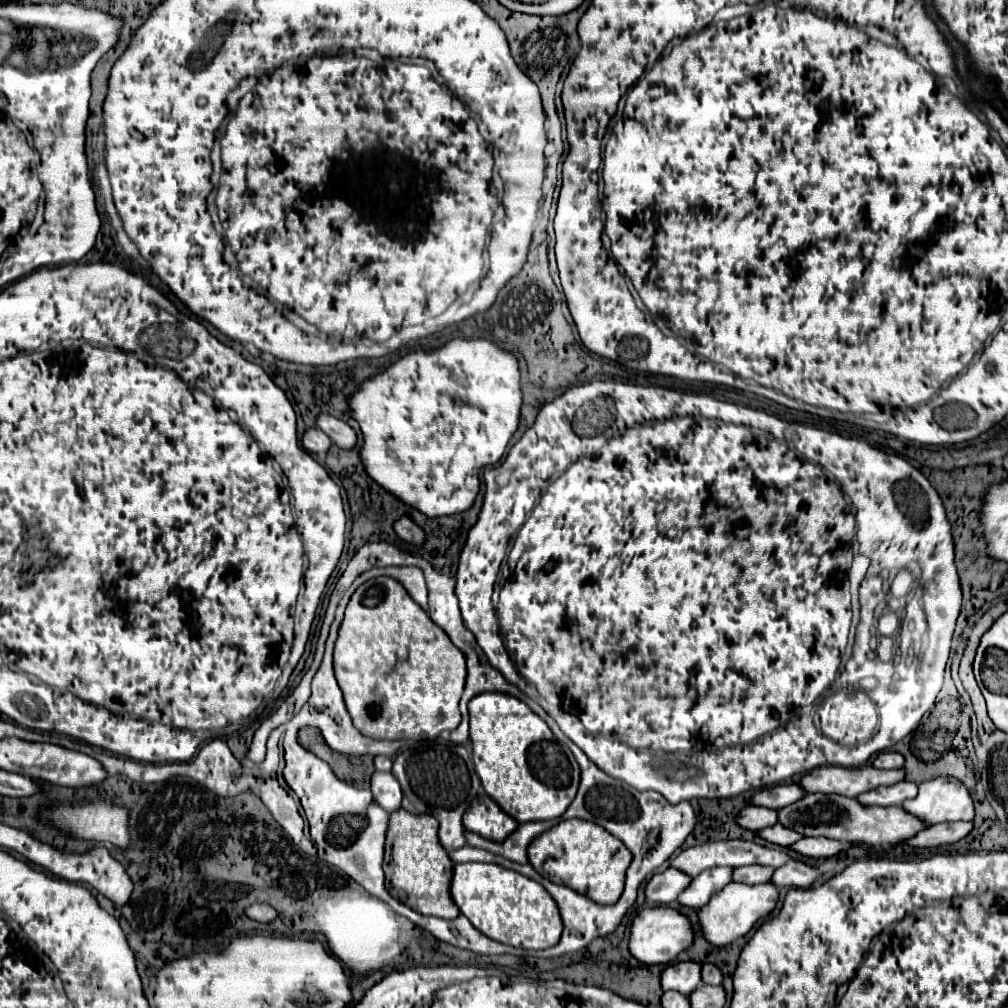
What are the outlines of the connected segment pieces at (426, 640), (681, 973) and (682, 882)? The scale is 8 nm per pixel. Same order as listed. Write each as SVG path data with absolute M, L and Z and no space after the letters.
M389 576L367 580L353 592L335 642L333 668L347 712L363 736L377 740L433 740L443 730L455 730L461 722L459 700L467 674L463 652L411 600L407 590Z
M671 962L661 972L661 986L663 990L677 990L689 996L701 984L701 964L689 962Z
M667 868L661 874L655 874L645 886L645 900L655 904L669 904L689 886L691 878L679 870Z

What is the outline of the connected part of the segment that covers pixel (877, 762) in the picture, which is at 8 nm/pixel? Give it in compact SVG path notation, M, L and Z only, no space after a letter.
M883 752L883 754L879 754L879 756L873 760L873 766L875 766L875 768L881 768L881 770L903 768L903 764L905 764L905 758L903 758L899 752Z

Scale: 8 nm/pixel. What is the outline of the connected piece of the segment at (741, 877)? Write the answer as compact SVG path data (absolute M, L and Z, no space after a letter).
M743 866L733 870L731 880L741 884L759 884L759 882L769 882L771 874L773 874L773 868L767 868L767 866Z

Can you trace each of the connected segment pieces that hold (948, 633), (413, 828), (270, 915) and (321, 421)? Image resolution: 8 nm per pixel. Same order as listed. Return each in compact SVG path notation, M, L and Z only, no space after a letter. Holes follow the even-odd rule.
M609 379L609 380L607 380L607 382L599 382L599 380L595 380L595 382L589 382L589 384L583 384L583 386L573 386L573 388L569 388L569 390L567 390L567 392L565 392L565 394L561 394L561 396L559 396L559 398L555 398L555 400L553 400L553 402L549 402L549 404L545 404L545 406L543 406L543 408L541 408L541 410L539 410L539 414L537 414L537 420L535 420L535 424L533 424L533 426L531 426L531 428L529 428L529 430L527 430L527 432L525 432L525 434L523 434L523 438L521 438L521 440L519 440L519 442L517 442L517 444L515 444L515 446L513 446L513 448L511 448L511 450L509 450L509 454L507 454L507 458L505 458L505 462L503 462L503 464L499 464L499 466L493 466L493 468L485 468L485 474L483 474L483 478L485 478L485 488L487 488L487 492L485 492L485 502L483 502L483 508L481 508L481 514L479 514L479 520L477 520L477 524L475 524L475 526L473 526L473 528L471 528L471 530L469 530L469 536L467 536L467 544L465 544L465 548L463 548L463 552L461 552L461 556L459 556L459 570L457 570L457 586L455 586L455 594L457 594L457 598L459 598L459 608L461 608L461 616L463 616L463 622L465 622L465 626L467 626L467 628L469 628L469 630L471 630L471 632L473 632L473 634L475 634L475 638L477 638L477 642L479 642L479 646L481 646L481 648L483 648L483 652L485 652L485 656L487 656L487 658L489 658L489 664L491 664L491 666L493 666L493 668L497 668L497 670L499 670L499 672L501 672L501 674L503 674L503 676L505 676L505 680L507 680L507 682L511 682L511 684L515 684L515 686L517 686L517 688L519 688L519 690L523 690L523 692L525 692L525 694L527 694L527 696L529 696L529 698L533 698L533 700L535 700L535 702L539 702L539 704L541 704L541 706L543 706L543 708L545 708L545 712L547 712L547 714L549 714L549 716L551 716L551 718L553 718L553 720L555 720L555 722L557 722L557 724L559 724L559 728L561 728L561 730L563 730L563 732L565 732L565 736L569 736L569 738L571 738L571 740L573 740L573 742L575 742L575 744L577 744L577 746L579 746L579 748L581 748L581 750L583 750L583 752L585 752L585 754L587 754L587 756L589 756L589 760L591 760L591 762L593 762L593 764L597 764L597 766L599 766L599 768L601 768L601 770L603 770L603 772L607 772L607 774L609 774L609 776L615 776L615 778L619 778L619 780L623 780L623 782L627 782L627 784L631 784L631 786L635 786L635 788L637 788L637 790L655 790L655 792L659 792L659 794L663 794L663 796L665 796L665 798L667 798L667 800L669 800L669 802L671 802L671 804L677 804L677 802L681 802L681 800L691 800L691 798L731 798L731 796L737 796L737 794L741 794L741 792L745 792L745 790L757 790L757 788L765 788L765 786L771 786L771 784L779 784L779 782L787 782L787 780L791 780L791 778L793 778L793 776L799 776L799 774L803 774L803 772L809 772L809 770L813 770L813 768L817 768L817 766L849 766L849 768L855 768L855 766L861 766L861 764L867 764L867 760L869 760L869 758L871 758L871 756L875 756L875 754L879 754L879 752L883 752L883 750L889 750L889 748L891 748L891 746L893 746L893 744L897 744L897 742L899 742L899 740L903 740L903 738L905 738L905 736L907 736L907 734L909 734L909 732L911 732L911 730L913 730L913 728L915 728L915 726L917 726L917 724L919 724L919 720L921 720L921 718L923 718L923 714L925 714L925 712L927 712L927 710L930 710L930 709L931 709L931 707L932 707L932 706L933 706L933 705L934 705L934 704L935 704L935 702L936 702L936 698L937 698L937 695L938 695L938 694L939 694L939 690L941 690L941 684L943 684L943 670L945 670L945 664L947 664L947 658L949 658L949 650L951 650L951 636L953 636L953 630L955 630L955 620L957 620L957 616L959 616L959 610L961 610L961 584L959 584L959 576L957 576L957 570L955 570L955 562L953 562L953 558L955 558L955 554L953 554L953 536L951 536L951 524L949 524L949 520L947 520L947 516L945 516L945 508L943 508L943 502L941 502L941 498L939 498L939 494L937 494L937 492L935 492L935 488L931 488L931 484L929 484L929 480L927 480L927 478L925 478L925 476L923 476L923 474L921 474L921 472L919 472L919 470L915 470L915 468L913 468L913 466L911 466L911 464L909 464L909 462L908 462L908 461L907 461L907 460L906 460L906 458L905 458L905 457L903 457L903 456L902 456L902 455L901 455L901 454L891 454L891 453L888 453L888 454L887 454L887 453L886 453L886 452L885 452L885 451L883 451L883 450L882 450L882 449L879 449L879 448L877 448L877 447L875 447L875 446L872 446L872 445L870 445L870 444L869 444L869 443L867 443L867 442L866 442L866 441L863 441L863 440L860 440L860 439L856 439L856 438L847 438L847 437L846 437L846 438L843 438L843 436L839 436L839 434L833 434L833 432L829 432L829 431L826 431L826 430L822 430L822 429L818 429L818 428L815 428L815 427L813 427L813 426L803 426L803 425L801 425L801 424L799 424L799 425L798 425L798 424L789 424L789 422L785 422L785 421L784 421L784 420L779 420L779 418L775 418L775 416L769 416L769 414L767 414L767 413L766 413L766 412L764 412L764 411L761 411L761 410L757 410L757 409L753 409L753 408L751 408L751 407L748 407L748 406L744 406L744 405L740 405L740 406L738 406L738 405L736 405L736 404L733 404L733 403L729 403L729 402L719 402L719 400L713 400L713 398L709 398L709 396L705 396L705 394L695 394L695 393L687 393L687 394L686 394L686 393L684 393L684 392L680 392L680 391L675 391L675 390L666 390L666 389L665 389L665 388L661 388L661 387L660 387L660 388L659 388L659 386L653 386L653 385L649 385L649 386L643 386L643 385L640 385L640 384L636 384L636 383L631 383L631 382L626 382L626 381L619 381L619 382L618 382L618 381L617 381L617 380L615 380L615 379ZM579 420L601 420L601 422L599 422L599 424L601 424L601 426L603 426L603 428L601 428L601 434L597 434L597 436L593 436L593 438L579 438L579 434L577 434L577 432L575 432L575 430L573 430L573 426L571 426L571 424L579 424ZM753 454L771 454L771 458L753 458ZM555 472L559 472L559 474L557 474L557 478L555 478L555 480L551 480L551 482L547 482L547 480L549 480L549 478L551 478L551 476L553 476L553 474L555 474ZM899 482L907 482L907 490L909 490L909 492L907 492L907 494L905 494L905 496L901 496L901 500L903 500L903 498L905 498L905 502L901 502L901 506L899 506L899 502L897 502L897 496L895 496L895 486L897 486L897 484L899 484ZM771 492L773 492L773 494L775 494L775 492L777 492L777 500L781 500L781 502L771 502ZM787 506L789 506L789 508L791 508L791 516L785 516L785 508L787 508ZM853 541L857 541L857 542L859 542L859 552L861 552L861 554L865 554L865 556L867 556L867 558L869 558L869 560L870 560L870 566L869 566L869 569L868 569L868 571L867 571L867 574L866 574L866 577L865 577L865 578L864 578L864 580L863 580L863 581L862 581L862 583L861 583L861 584L860 584L860 587L859 587L859 602L860 602L860 604L861 604L861 605L860 605L860 606L861 606L861 607L860 607L860 618L859 618L859 626L857 626L857 629L856 629L856 632L857 632L857 633L856 633L856 635L855 635L855 643L854 643L854 646L853 646L853 651L852 651L852 656L851 656L851 658L850 658L850 659L849 659L849 661L848 661L848 662L847 662L847 663L846 663L846 665L845 665L845 667L844 667L844 670L845 670L845 671L851 671L851 669L853 669L853 670L854 670L854 671L860 671L860 669L861 669L861 671L867 671L867 672L869 672L869 674L871 674L871 673L872 673L872 675L873 675L873 669L874 669L874 668L873 668L873 667L874 667L874 665L873 665L873 664L874 664L874 663L873 663L873 661L871 661L871 660L869 660L869 659L868 659L868 657L867 657L867 656L866 656L866 655L867 655L867 653L868 653L868 651L869 651L869 650L870 650L870 649L869 649L869 645L868 645L868 644L869 644L869 640L870 640L870 639L871 639L871 638L872 638L872 637L873 637L873 636L872 636L872 634L871 634L871 633L870 633L870 627L871 627L871 625L869 625L869 624L871 624L871 622L869 622L869 617L871 617L871 610L875 610L875 606L879 606L879 604L881 604L881 602L883 602L883 599L884 599L884 597L885 597L885 596L886 596L886 594L887 594L887 593L886 593L886 592L887 592L887 590L881 590L881 589L882 589L882 586L883 586L883 582L884 582L884 581L885 581L885 580L888 580L888 581L889 581L889 585L890 585L890 588L889 588L889 589L894 589L894 584L904 584L904 585L912 585L912 583L913 583L913 581L914 581L914 579L913 579L913 578L915 578L915 577L917 577L917 578L919 578L919 577L920 577L920 576L921 576L921 578L919 578L919 582L917 582L917 587L915 587L915 589L914 589L914 590L915 590L915 598L913 598L913 600L911 600L911 604L907 604L907 612L905 612L905 618L903 618L903 626L905 626L905 628L907 628L907 632L913 632L913 634L911 634L911 644L909 644L909 646L907 646L907 638L905 638L905 644L903 644L903 654L913 654L913 656L911 656L911 658L909 658L909 662L905 662L905 664L897 664L897 666L895 666L895 672L893 672L893 674L891 674L891 678L885 678L885 680L887 680L887 682L881 682L881 688L875 688L875 690L871 690L871 691L870 691L870 698L871 698L871 700L873 700L873 702L876 702L876 703L877 703L877 704L878 704L878 705L881 705L881 706L879 706L879 732L877 732L877 734L875 734L875 736L873 736L873 738L871 738L871 740L867 740L867 742L865 742L865 744L859 744L859 746L853 746L853 748L851 748L851 746L839 746L839 744L837 744L837 742L831 742L831 738L827 738L827 736L823 736L823 734L821 734L821 732L819 732L819 730L817 730L817 728L815 728L815 725L814 725L814 723L813 723L813 720L812 720L812 719L813 719L813 716L814 716L814 715L815 715L815 712L813 712L813 713L812 713L812 714L809 714L809 712L807 712L807 710L811 710L811 708L813 708L813 706L815 706L815 704L817 704L817 702L819 702L819 698L821 698L821 696L823 696L823 694L825 694L825 692L827 692L827 688L829 688L829 686L831 686L831 682L833 682L833 680L835 680L835 674L837 674L837 666L839 666L839 664L841 664L841 654L843 654L843 650L845 650L845 646L847 646L847 632L849 632L849 624L851 624L851 596L849 596L849 586L847 586L847 572L849 572L849 564L851 564L851 549L852 549L852 548L851 548L851 545L852 545L852 542L853 542ZM913 560L915 560L915 562L918 562L918 564L919 564L919 566L920 566L920 568L921 568L921 573L919 573L919 572L917 572L917 571L914 571L914 573L913 573L913 571L911 571L911 570L910 570L910 563L911 563L911 562L913 562ZM497 574L499 574L499 582L503 582L503 584L501 584L501 594L499 594L499 604L497 604L497 608L493 608L493 600L491 600L491 592L493 592L493 584L495 584L495 576L497 576Z
M403 808L389 814L389 862L383 866L385 878L387 878L387 892L397 898L401 904L409 906L411 910L425 914L425 916L437 916L437 918L457 918L459 908L453 902L449 894L449 884L453 876L453 862L439 844L437 838L437 820L431 814L411 814Z
M251 904L247 908L247 916L251 920L257 920L257 922L271 922L277 918L277 912L267 904Z
M319 414L317 416L317 426L339 446L339 448L353 448L355 442L357 442L357 436L355 436L355 430L349 428L343 420L339 418L333 418L329 414Z

